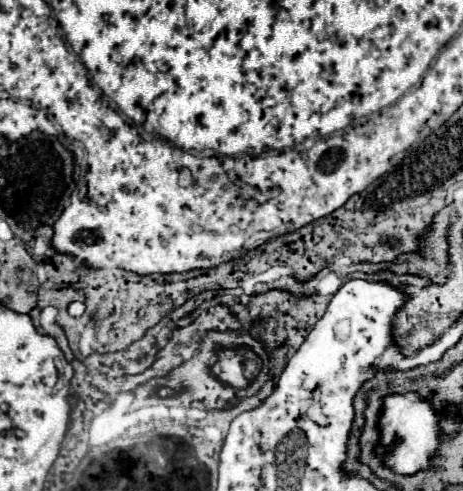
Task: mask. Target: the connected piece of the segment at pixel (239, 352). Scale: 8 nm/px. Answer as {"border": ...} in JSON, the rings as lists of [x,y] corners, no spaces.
{"border":[[[223,349],[223,351],[219,351],[219,359],[217,359],[217,363],[213,365],[211,371],[225,385],[245,387],[249,381],[243,375],[243,369],[245,369],[243,363],[249,357],[255,357],[249,349]]]}

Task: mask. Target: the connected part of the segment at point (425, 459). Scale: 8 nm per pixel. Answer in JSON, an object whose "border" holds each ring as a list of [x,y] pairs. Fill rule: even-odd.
{"border":[[[405,393],[405,395],[389,395],[385,397],[385,411],[379,419],[381,427],[381,447],[377,449],[379,455],[385,457],[385,463],[395,469],[397,473],[411,475],[419,469],[429,467],[429,457],[439,447],[439,427],[437,427],[437,413],[433,405],[417,393]],[[395,439],[401,439],[401,443],[395,443]]]}

